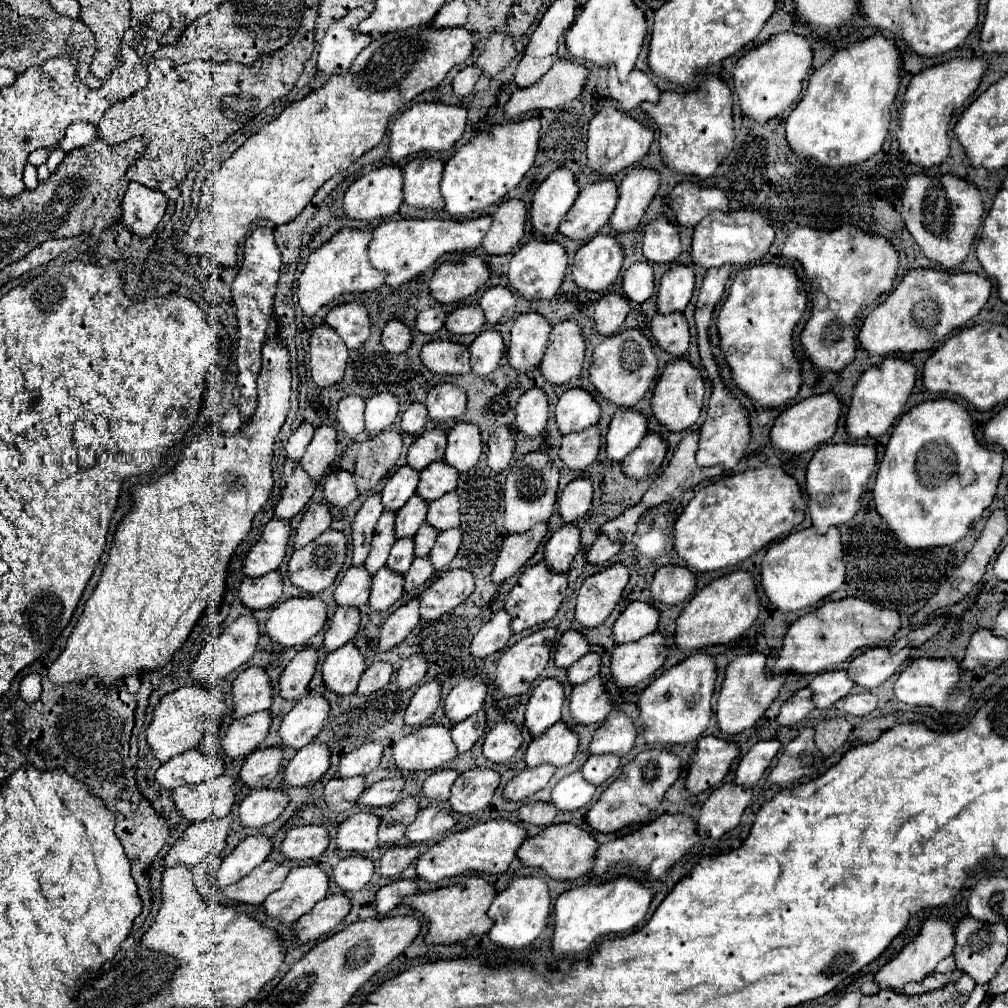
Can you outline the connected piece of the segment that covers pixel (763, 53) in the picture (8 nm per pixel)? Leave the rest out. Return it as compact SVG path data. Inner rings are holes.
M791 32L777 34L739 58L733 68L733 84L741 112L759 124L765 124L791 108L799 100L799 92L803 86L803 78L809 72L811 58L813 52L807 40Z

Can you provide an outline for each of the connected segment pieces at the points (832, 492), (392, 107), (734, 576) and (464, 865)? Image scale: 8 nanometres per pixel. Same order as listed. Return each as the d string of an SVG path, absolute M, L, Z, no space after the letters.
M827 444L813 454L807 466L805 486L809 494L809 516L817 528L817 534L827 532L831 526L843 524L843 512L849 512L849 516L857 512L875 464L877 454L871 444Z
M423 24L417 28L381 34L355 58L347 74L333 74L325 86L311 90L299 102L289 104L273 122L247 138L245 144L237 148L215 174L207 176L201 202L197 206L197 218L193 218L187 234L177 244L177 250L185 254L209 256L217 266L235 266L239 240L247 236L247 228L251 222L259 218L273 220L275 224L291 222L331 176L347 170L359 156L363 156L367 150L383 140L391 116L401 106L405 106L421 92L439 86L439 82L453 66L463 64L471 58L473 48L473 32L463 26L437 30L429 24Z
M743 570L725 574L697 592L679 614L675 628L675 648L685 654L695 654L713 644L729 644L755 622L757 614L759 598L751 574Z
M491 820L467 828L463 832L455 832L447 836L443 842L431 846L415 864L415 872L419 880L425 882L441 882L453 880L461 874L483 872L483 874L503 874L509 870L511 860L515 858L517 848L525 840L525 828L509 822L509 820Z

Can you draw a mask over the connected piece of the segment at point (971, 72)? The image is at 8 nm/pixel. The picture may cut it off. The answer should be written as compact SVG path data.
M955 58L931 68L925 68L917 76L911 78L903 104L899 108L899 126L895 136L899 140L899 150L923 170L931 170L939 166L949 154L949 122L957 108L961 108L967 98L977 90L979 80L985 72L987 64L983 60L965 60Z

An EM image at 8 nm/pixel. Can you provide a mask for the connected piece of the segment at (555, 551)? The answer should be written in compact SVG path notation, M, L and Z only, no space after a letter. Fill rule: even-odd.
M563 526L547 540L543 560L553 574L567 574L577 552L579 552L579 528Z

